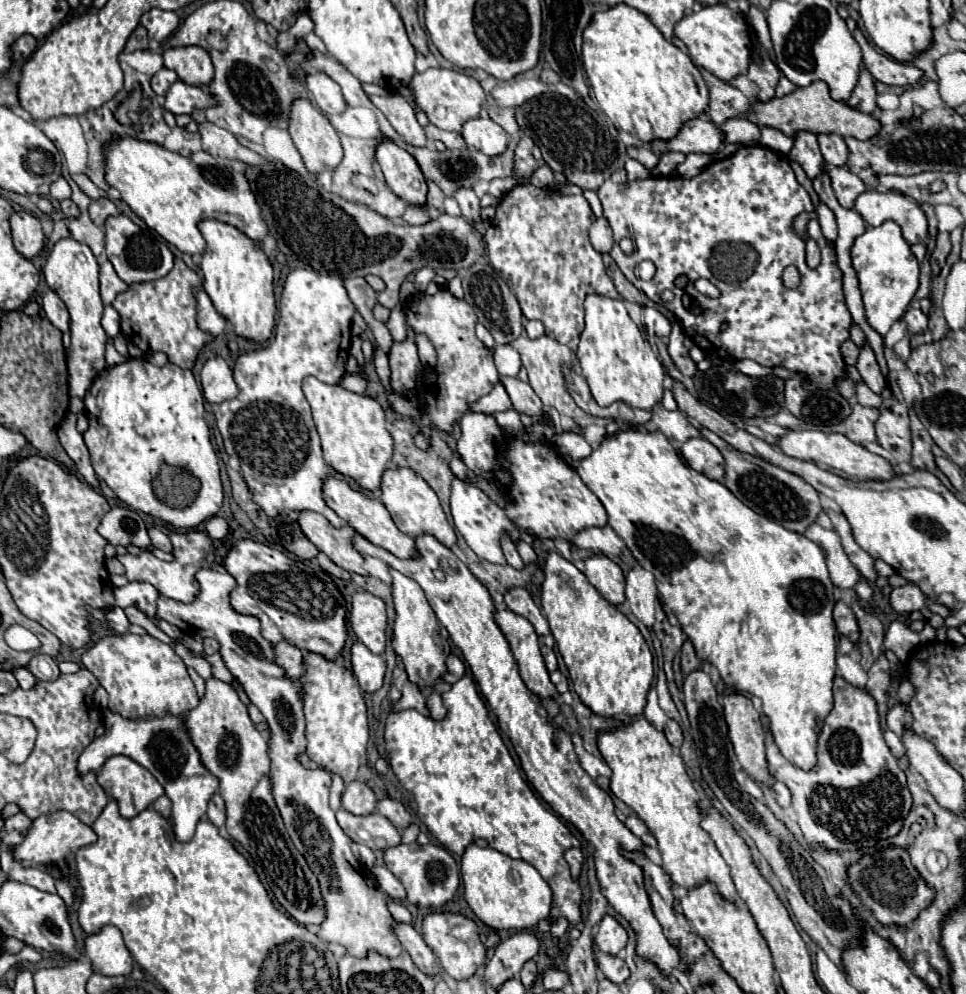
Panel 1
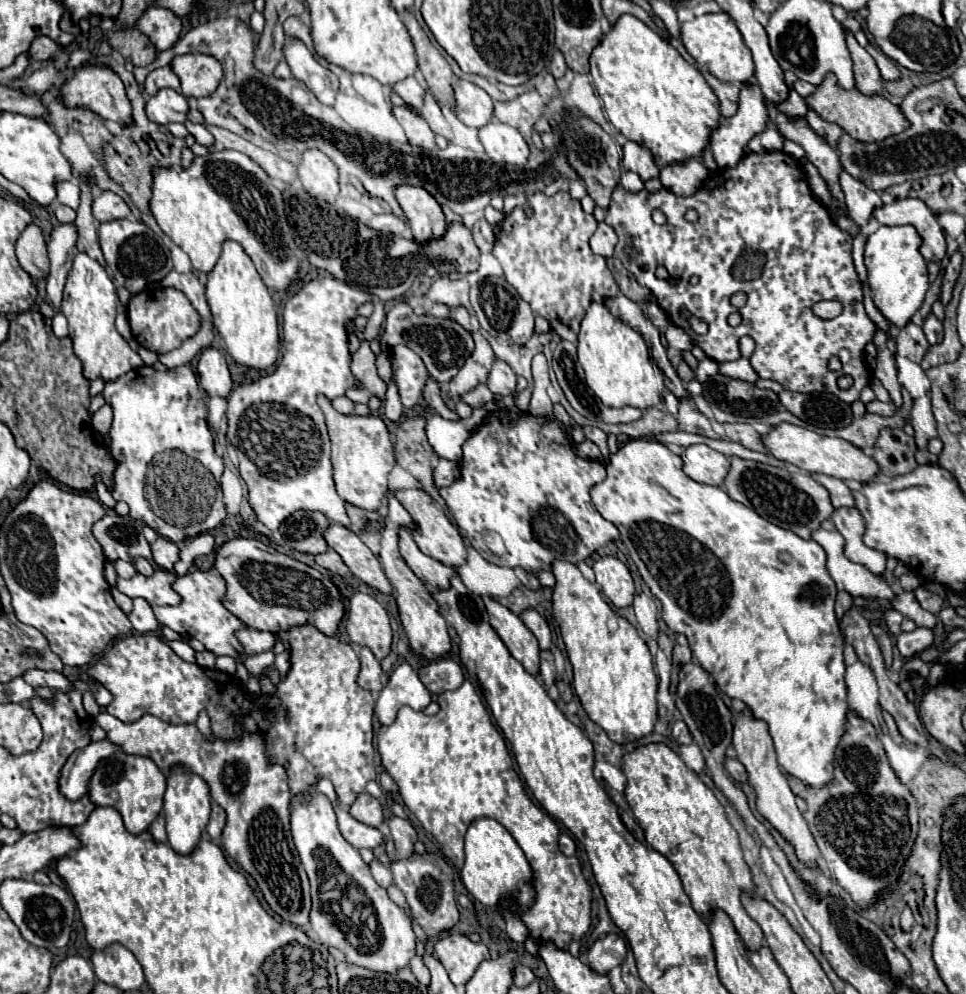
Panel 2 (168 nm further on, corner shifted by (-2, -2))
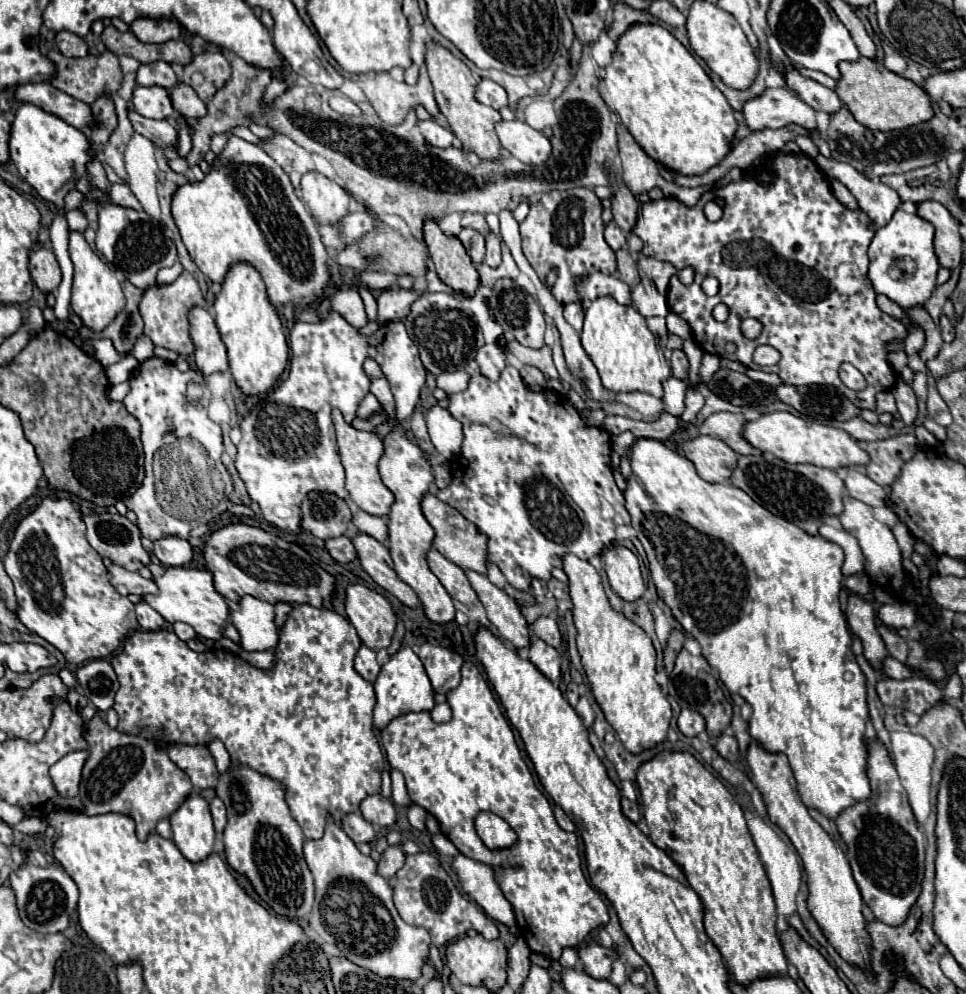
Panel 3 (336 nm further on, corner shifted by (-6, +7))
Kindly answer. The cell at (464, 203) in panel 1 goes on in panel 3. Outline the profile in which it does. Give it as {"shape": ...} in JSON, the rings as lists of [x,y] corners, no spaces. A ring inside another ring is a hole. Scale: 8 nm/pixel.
{"shape":[[[491,232],[487,236],[487,256],[485,256],[485,264],[491,268],[497,268],[501,264],[501,242],[499,238]]]}

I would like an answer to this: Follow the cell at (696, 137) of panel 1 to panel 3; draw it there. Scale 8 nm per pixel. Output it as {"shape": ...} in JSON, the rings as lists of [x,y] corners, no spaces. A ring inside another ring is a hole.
{"shape":[[[767,88],[765,94],[755,100],[749,100],[743,106],[743,114],[751,130],[783,128],[787,124],[797,124],[811,132],[813,144],[823,156],[831,156],[825,138],[817,132],[817,112],[785,88]]]}

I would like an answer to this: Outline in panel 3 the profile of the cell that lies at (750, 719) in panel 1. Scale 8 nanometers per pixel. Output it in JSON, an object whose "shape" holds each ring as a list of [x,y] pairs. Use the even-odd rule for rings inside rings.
{"shape":[[[753,742],[747,752],[747,764],[751,768],[751,780],[765,800],[771,822],[787,834],[787,838],[803,860],[809,888],[809,912],[821,926],[827,942],[837,950],[837,954],[845,962],[861,970],[867,968],[871,964],[871,936],[867,932],[867,918],[863,914],[865,902],[859,894],[859,886],[851,874],[851,866],[845,852],[837,850],[837,844],[829,838],[829,834],[809,816],[807,806],[803,806],[799,792],[795,790],[795,778],[783,754],[769,754]]]}

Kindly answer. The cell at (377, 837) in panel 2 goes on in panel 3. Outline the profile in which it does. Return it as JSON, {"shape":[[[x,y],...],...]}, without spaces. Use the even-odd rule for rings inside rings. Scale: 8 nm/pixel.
{"shape":[[[347,814],[343,818],[343,830],[355,844],[373,842],[375,840],[373,824],[369,824],[361,814]]]}

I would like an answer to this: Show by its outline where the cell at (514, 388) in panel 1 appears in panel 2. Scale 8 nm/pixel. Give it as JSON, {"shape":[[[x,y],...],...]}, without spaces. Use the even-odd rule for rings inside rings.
{"shape":[[[495,361],[489,373],[487,387],[501,397],[517,397],[515,385],[517,385],[517,375],[513,373],[513,369],[505,361]]]}

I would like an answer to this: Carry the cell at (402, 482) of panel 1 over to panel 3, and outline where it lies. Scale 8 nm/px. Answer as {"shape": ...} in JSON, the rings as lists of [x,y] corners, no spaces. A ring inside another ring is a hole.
{"shape":[[[427,494],[423,498],[423,514],[429,520],[429,524],[435,528],[435,550],[441,552],[449,562],[461,566],[463,570],[475,570],[479,574],[487,572],[487,536],[467,518],[463,518],[463,514],[459,514],[455,508],[447,506],[445,502],[437,500],[435,496]]]}

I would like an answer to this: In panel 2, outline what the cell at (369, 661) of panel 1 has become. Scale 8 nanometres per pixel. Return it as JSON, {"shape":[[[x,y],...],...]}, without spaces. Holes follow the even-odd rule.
{"shape":[[[361,647],[359,659],[361,659],[361,671],[359,671],[359,677],[357,677],[359,687],[363,687],[371,693],[379,693],[383,689],[379,661],[375,659],[375,655],[367,647]]]}

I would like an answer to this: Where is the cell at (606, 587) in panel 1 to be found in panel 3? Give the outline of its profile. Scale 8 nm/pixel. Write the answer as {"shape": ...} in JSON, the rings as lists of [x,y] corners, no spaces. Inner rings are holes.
{"shape":[[[615,546],[605,552],[605,572],[609,578],[609,584],[615,594],[619,594],[623,600],[637,600],[645,592],[645,584],[641,578],[641,568],[637,556],[625,548]]]}

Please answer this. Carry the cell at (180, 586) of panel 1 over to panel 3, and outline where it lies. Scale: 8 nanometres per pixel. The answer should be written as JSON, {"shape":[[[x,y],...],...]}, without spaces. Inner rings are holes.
{"shape":[[[113,564],[113,566],[107,568],[107,574],[109,574],[111,586],[121,596],[129,596],[129,594],[145,596],[145,594],[157,594],[159,592],[155,582],[153,580],[145,580],[139,572],[129,572],[129,570]]]}

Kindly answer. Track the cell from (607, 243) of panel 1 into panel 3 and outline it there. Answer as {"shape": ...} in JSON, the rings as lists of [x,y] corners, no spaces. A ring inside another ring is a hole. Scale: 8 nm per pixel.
{"shape":[[[611,222],[611,224],[605,226],[605,242],[607,242],[613,250],[619,250],[619,248],[623,248],[623,246],[627,244],[627,238],[625,238],[623,230],[621,230],[615,222]]]}

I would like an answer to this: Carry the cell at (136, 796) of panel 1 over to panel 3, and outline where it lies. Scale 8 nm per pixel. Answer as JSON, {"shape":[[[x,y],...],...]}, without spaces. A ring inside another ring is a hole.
{"shape":[[[99,712],[85,724],[85,740],[89,744],[89,756],[83,766],[79,798],[83,802],[83,814],[107,814],[117,812],[135,820],[137,838],[147,840],[159,820],[167,820],[193,792],[193,784],[183,770],[179,770],[165,750],[157,748],[151,740],[141,736],[129,736],[115,728],[109,728]]]}

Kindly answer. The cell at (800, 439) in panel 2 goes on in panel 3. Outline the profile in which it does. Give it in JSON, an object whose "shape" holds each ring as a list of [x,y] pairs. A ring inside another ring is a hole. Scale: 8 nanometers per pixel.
{"shape":[[[771,412],[771,414],[759,416],[757,420],[747,422],[743,426],[743,438],[757,450],[769,452],[775,458],[783,462],[791,462],[791,464],[805,462],[805,464],[815,464],[821,468],[835,470],[839,466],[855,466],[855,464],[869,462],[867,452],[845,430],[823,426],[823,424],[793,416],[789,412]]]}

